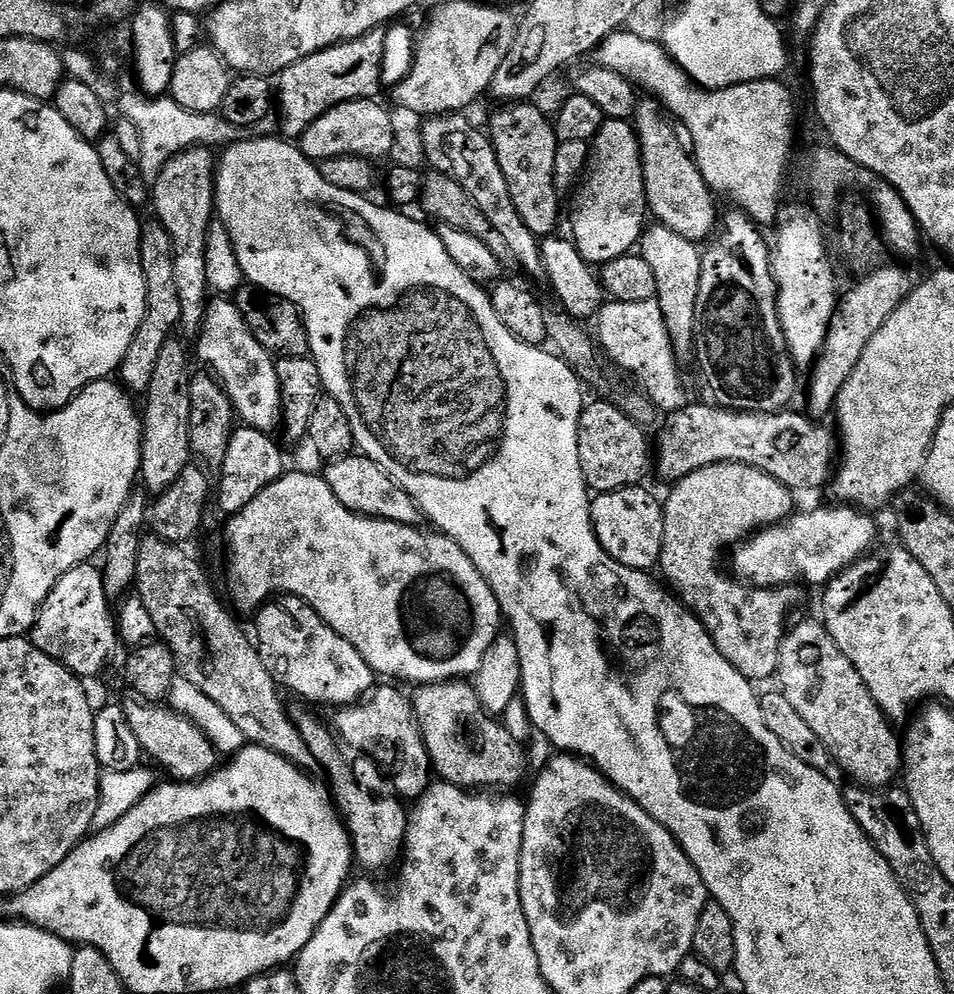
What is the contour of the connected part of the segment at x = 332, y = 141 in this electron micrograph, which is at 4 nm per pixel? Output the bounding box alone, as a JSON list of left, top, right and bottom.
[300,99,392,162]

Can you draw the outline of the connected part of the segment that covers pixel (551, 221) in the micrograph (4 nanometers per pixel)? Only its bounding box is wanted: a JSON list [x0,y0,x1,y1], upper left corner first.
[490,102,560,238]

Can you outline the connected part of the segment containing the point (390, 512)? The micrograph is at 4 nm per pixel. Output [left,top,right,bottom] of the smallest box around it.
[322,454,422,525]

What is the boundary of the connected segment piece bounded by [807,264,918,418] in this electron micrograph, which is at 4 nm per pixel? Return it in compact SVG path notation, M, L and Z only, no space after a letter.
M892 264L889 268L880 268L877 272L869 271L865 280L860 280L848 293L841 295L836 302L836 309L830 318L830 326L826 334L824 349L816 357L816 363L811 369L812 381L808 384L807 411L813 417L824 418L836 406L836 399L846 386L850 374L854 374L854 366L858 366L858 358L862 358L862 350L870 346L870 338L882 330L882 322L890 318L898 306L915 290L918 276L908 268L899 268Z

